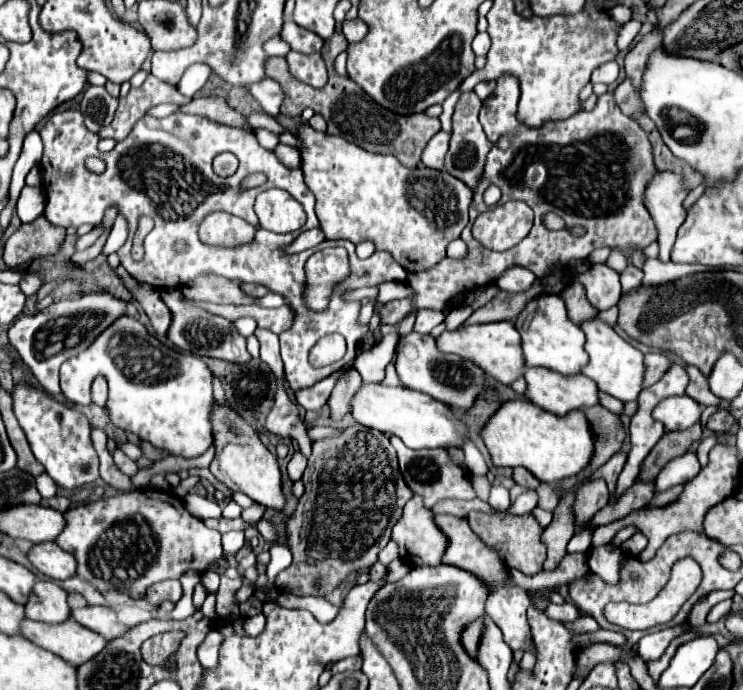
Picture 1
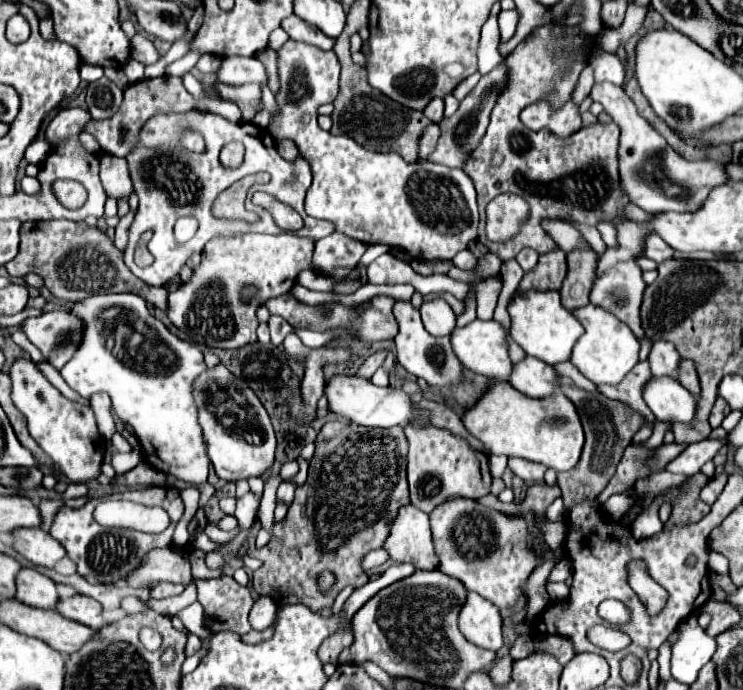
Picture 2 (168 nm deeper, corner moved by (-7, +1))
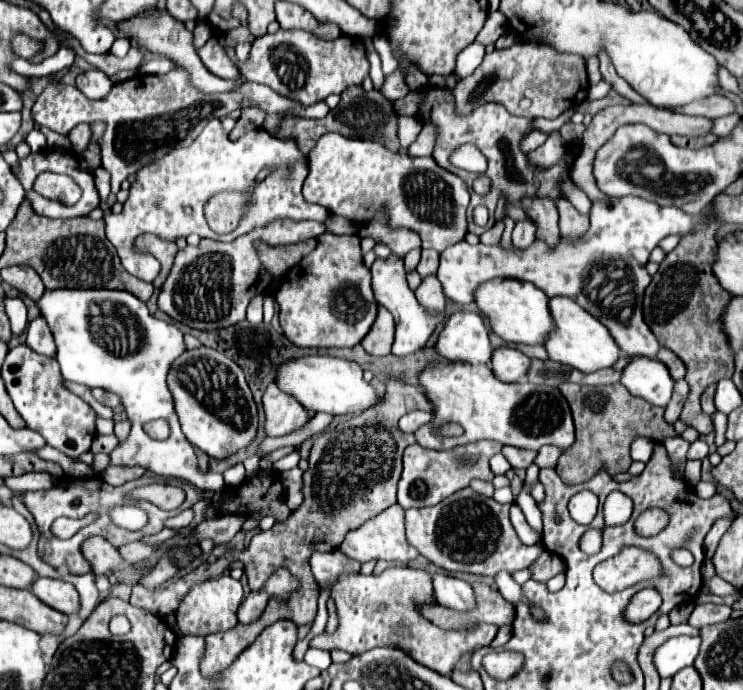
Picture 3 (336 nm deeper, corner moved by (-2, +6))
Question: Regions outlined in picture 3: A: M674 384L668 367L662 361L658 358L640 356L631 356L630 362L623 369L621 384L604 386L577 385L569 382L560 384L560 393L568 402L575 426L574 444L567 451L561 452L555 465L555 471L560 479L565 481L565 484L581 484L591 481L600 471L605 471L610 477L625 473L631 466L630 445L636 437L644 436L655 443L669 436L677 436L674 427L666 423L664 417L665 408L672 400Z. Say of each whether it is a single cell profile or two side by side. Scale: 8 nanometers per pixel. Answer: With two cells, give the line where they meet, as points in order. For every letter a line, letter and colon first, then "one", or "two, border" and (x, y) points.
A: two, border (621, 383), (634, 396), (639, 396), (650, 404), (664, 408)

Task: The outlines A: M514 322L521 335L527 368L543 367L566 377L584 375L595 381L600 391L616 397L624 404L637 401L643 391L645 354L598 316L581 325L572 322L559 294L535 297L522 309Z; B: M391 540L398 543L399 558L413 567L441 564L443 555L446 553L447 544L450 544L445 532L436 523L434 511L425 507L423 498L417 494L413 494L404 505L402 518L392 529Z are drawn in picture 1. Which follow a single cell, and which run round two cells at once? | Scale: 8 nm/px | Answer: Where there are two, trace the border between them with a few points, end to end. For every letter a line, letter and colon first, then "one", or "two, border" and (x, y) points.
A: two, border (581, 325), (584, 333), (583, 348), (588, 356), (581, 368), (581, 374)
B: one

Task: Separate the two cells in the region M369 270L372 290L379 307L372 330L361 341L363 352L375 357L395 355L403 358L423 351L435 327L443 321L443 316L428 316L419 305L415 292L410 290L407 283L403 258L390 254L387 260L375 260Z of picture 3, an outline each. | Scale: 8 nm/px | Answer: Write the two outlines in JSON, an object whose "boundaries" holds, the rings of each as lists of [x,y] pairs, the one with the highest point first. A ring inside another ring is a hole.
{"boundaries":[[[[390,254],[387,260],[375,260],[370,267],[372,290],[378,305],[389,311],[395,321],[395,338],[391,355],[399,358],[413,356],[423,351],[425,345],[435,331],[435,327],[443,321],[443,316],[428,316],[416,299],[415,292],[410,290],[407,283],[403,258]]],[[[379,306],[376,321],[372,330],[361,341],[361,348],[365,354],[375,357],[391,355],[395,338],[395,321],[386,308]]]]}

